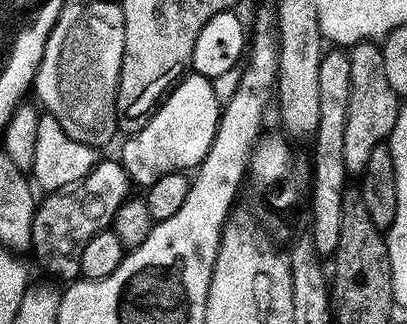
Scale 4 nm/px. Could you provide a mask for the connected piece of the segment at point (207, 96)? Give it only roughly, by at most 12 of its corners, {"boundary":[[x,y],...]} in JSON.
{"boundary":[[187,73],[120,162],[147,188],[194,170],[215,140],[222,100]]}

